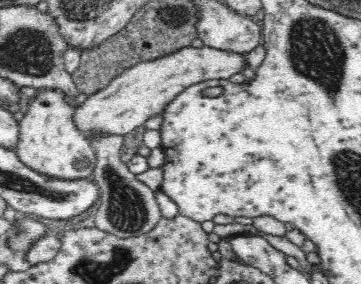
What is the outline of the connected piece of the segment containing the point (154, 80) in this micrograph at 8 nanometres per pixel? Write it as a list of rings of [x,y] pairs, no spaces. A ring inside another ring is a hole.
[[[205,44],[201,47],[185,46],[175,53],[141,61],[118,76],[114,75],[97,89],[97,93],[84,97],[82,104],[75,106],[73,120],[87,137],[91,132],[123,136],[135,127],[141,127],[151,115],[160,115],[167,103],[186,87],[203,80],[228,80],[231,75],[241,73],[247,67],[245,54],[213,49]]]

